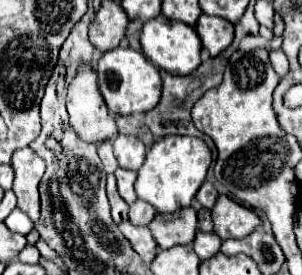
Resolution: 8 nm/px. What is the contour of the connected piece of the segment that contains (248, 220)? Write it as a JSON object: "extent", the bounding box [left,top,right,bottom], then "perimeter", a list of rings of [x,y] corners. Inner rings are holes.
{"extent":[212,196,260,238],"perimeter":[[[220,196],[216,206],[212,208],[214,232],[222,238],[244,238],[256,226],[260,226],[260,218],[254,210],[244,208],[242,204],[230,200],[228,196]]]}

